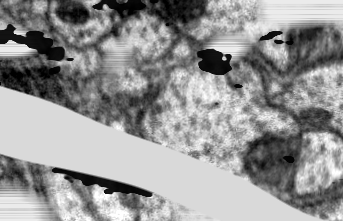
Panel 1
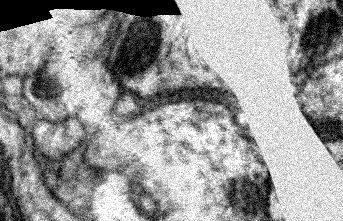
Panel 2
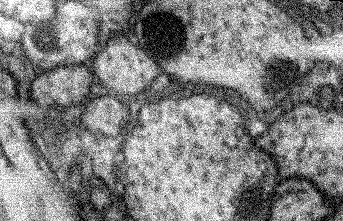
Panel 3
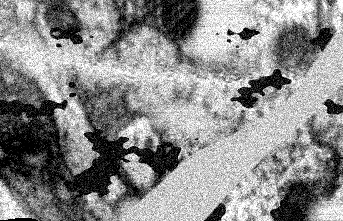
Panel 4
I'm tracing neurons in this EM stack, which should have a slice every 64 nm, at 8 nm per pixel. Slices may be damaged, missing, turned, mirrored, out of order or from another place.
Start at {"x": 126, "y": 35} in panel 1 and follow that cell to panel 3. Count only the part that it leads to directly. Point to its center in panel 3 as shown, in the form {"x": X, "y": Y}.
{"x": 123, "y": 67}

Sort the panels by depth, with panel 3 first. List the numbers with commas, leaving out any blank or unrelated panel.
3, 4, 2, 1

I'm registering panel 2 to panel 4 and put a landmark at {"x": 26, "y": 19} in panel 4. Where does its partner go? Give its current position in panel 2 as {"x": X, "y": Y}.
{"x": 14, "y": 94}

